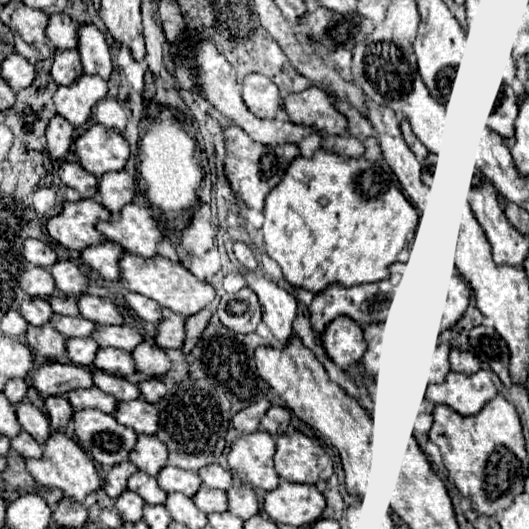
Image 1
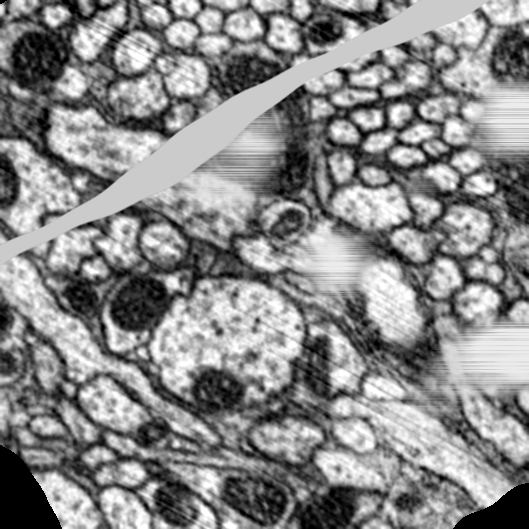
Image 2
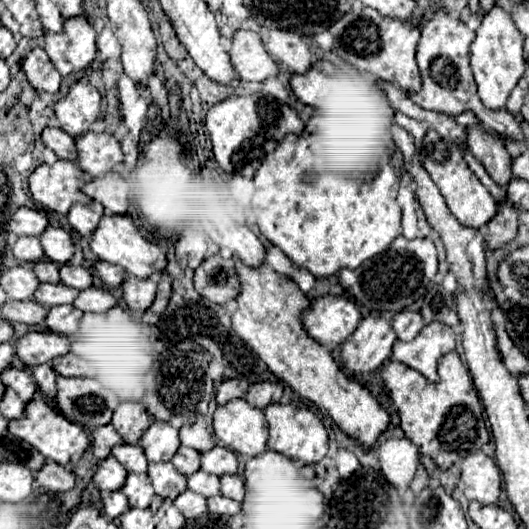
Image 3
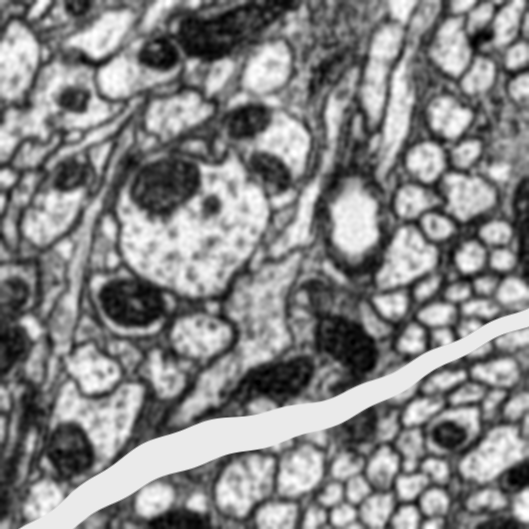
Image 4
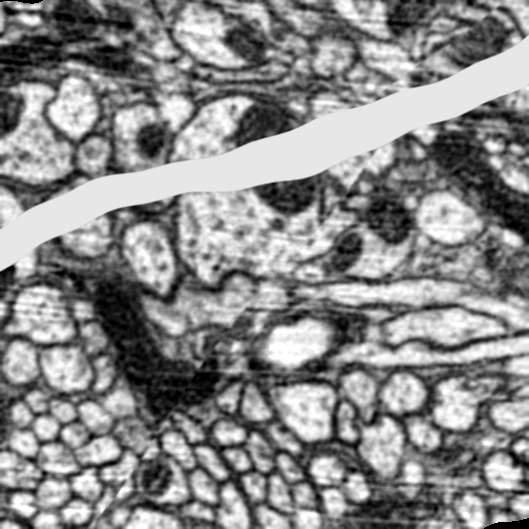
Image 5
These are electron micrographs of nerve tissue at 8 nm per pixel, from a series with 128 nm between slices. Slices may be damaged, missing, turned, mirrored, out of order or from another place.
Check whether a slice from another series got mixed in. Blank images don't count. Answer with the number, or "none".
none

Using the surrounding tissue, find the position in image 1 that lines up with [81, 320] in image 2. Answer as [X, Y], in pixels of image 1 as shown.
[489, 328]

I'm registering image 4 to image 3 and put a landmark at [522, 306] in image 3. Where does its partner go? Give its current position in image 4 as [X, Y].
[1, 335]

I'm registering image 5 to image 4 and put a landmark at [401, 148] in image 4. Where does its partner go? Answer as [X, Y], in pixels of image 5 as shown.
[403, 361]

